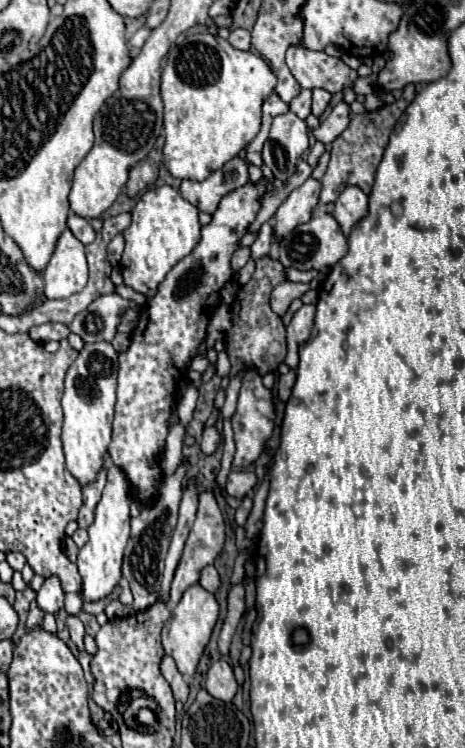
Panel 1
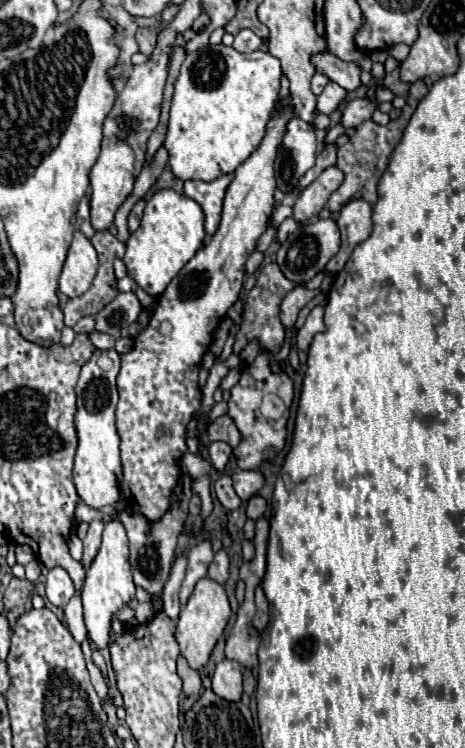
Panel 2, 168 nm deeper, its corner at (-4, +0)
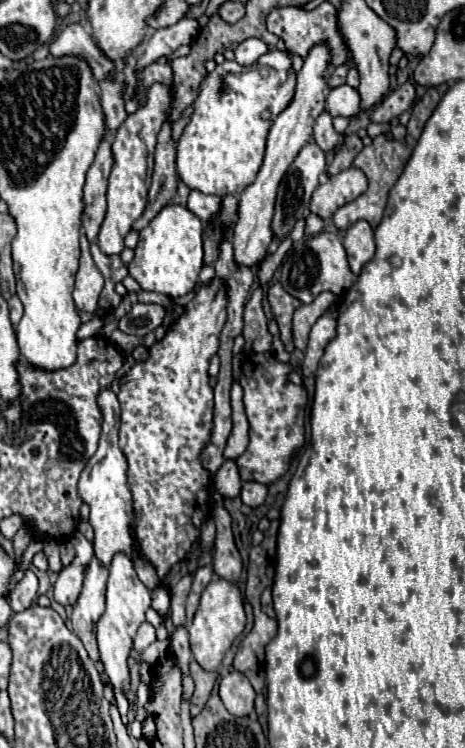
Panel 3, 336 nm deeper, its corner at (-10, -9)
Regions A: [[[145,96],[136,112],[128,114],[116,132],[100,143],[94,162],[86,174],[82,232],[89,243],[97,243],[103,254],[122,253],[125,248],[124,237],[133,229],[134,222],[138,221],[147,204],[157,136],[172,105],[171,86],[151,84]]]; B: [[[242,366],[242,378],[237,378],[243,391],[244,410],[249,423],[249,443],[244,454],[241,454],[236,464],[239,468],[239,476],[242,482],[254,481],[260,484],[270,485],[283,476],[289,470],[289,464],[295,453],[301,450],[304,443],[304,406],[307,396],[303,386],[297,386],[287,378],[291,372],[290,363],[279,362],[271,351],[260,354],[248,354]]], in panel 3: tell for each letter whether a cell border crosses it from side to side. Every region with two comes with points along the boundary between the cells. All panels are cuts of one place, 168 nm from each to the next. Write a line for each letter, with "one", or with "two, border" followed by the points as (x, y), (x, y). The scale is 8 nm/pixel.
A: two, border (109, 137), (112, 164), (106, 187), (106, 210), (97, 234), (97, 242)
B: one

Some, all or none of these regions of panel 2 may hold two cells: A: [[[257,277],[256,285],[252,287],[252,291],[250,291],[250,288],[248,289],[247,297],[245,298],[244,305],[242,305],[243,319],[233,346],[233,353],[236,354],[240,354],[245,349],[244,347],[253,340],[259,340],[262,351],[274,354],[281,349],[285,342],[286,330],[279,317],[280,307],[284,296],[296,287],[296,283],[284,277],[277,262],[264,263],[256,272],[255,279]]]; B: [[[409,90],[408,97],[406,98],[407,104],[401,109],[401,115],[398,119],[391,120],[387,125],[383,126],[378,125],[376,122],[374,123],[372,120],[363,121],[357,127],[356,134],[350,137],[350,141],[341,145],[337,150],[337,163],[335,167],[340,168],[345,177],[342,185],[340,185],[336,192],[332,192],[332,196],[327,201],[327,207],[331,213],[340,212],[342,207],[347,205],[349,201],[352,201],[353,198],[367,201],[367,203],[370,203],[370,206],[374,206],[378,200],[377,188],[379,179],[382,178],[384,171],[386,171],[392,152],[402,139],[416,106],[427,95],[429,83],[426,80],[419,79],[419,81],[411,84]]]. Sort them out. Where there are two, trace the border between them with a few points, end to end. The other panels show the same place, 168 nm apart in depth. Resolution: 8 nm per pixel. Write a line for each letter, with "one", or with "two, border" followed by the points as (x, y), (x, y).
A: one
B: one

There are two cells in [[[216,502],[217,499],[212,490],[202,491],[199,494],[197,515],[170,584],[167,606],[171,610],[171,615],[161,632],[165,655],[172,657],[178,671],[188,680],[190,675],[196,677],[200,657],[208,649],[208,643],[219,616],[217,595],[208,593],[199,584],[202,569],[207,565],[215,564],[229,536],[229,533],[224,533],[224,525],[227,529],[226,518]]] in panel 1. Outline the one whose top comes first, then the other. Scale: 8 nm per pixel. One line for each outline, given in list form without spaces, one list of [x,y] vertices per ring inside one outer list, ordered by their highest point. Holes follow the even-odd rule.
[[[212,490],[202,491],[199,494],[197,515],[194,524],[192,524],[190,534],[188,534],[185,541],[183,553],[181,554],[178,566],[176,566],[176,572],[174,572],[170,584],[169,603],[167,603],[169,610],[174,610],[174,606],[180,602],[186,589],[189,589],[192,585],[199,584],[202,569],[207,567],[207,565],[215,564],[217,558],[221,556],[223,548],[225,548],[225,540],[229,536],[229,533],[224,533],[224,525],[227,529],[227,522],[216,502],[217,499]]]
[[[196,584],[186,589],[180,602],[174,606],[174,610],[171,610],[171,615],[162,628],[161,643],[164,653],[172,657],[178,671],[188,680],[190,680],[190,675],[196,677],[196,668],[201,655],[208,649],[208,643],[218,616],[217,595],[208,593],[201,588],[200,584]]]

